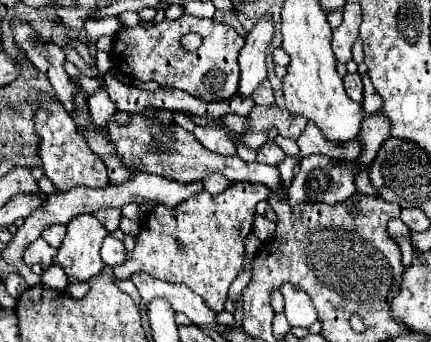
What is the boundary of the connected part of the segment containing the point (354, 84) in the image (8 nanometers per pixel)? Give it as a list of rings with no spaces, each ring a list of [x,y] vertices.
[[[358,73],[354,75],[346,75],[344,77],[344,87],[346,87],[346,93],[352,101],[360,103],[362,105],[362,93],[364,93],[364,85],[362,85],[362,79]]]

